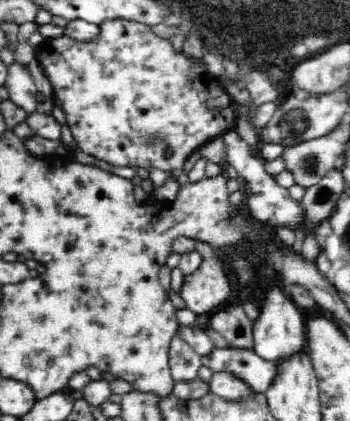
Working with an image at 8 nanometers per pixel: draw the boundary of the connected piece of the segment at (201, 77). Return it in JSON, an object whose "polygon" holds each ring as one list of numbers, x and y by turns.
{"polygon":[[111,18,98,23,98,34,90,40,76,40,68,35,61,37,51,37,44,39,34,48,34,58,39,61,41,69,45,72,45,77,49,79,52,87,52,95,55,100,54,105,57,105,63,113,65,113,66,124,69,126,70,132,73,134,73,139,79,147,81,153,95,157,99,161,105,161,109,165,115,167,132,167,143,169,159,169,159,171,172,171,183,167,185,161,195,151,201,149,203,145,207,145,209,141,225,135,225,133,236,129,239,115,241,115,239,103,233,100,231,94,223,89,219,78,215,77,203,60,191,59,182,52,175,51,173,44,169,43,165,37,159,37,154,33,149,25,139,23,132,19]]}

